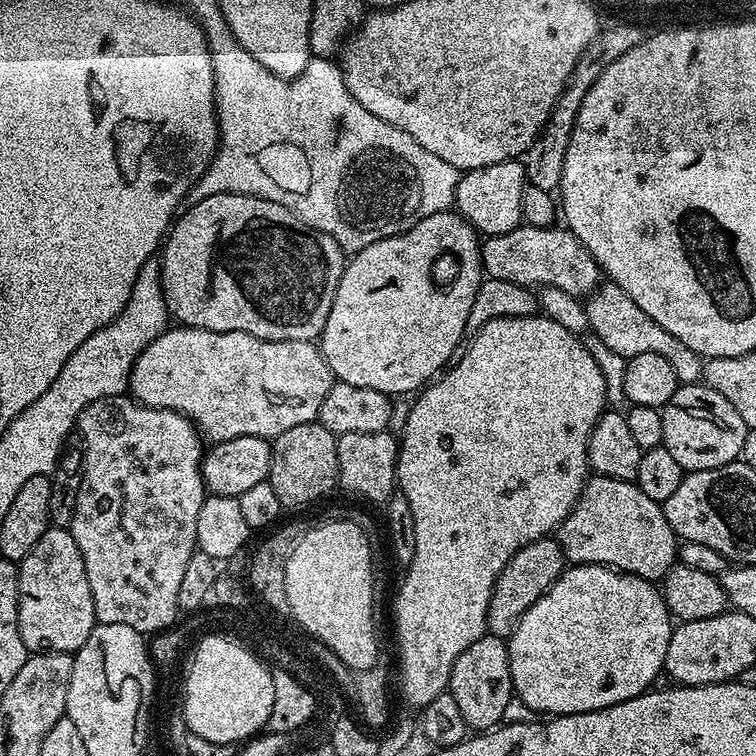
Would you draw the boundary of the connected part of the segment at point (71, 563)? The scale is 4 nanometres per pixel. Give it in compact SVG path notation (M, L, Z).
M50 526L34 542L30 554L18 561L18 630L29 653L67 652L75 654L90 638L98 621L94 610L94 598L90 594L90 578L86 578L86 562L82 562L82 550L74 542L68 528Z

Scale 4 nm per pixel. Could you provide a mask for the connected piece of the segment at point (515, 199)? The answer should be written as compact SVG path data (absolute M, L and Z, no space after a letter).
M519 159L494 162L494 166L472 168L461 175L456 187L454 208L477 233L485 237L506 234L521 227L525 187L524 166Z

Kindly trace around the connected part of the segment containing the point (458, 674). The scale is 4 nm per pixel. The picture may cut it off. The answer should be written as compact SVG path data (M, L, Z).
M485 634L462 650L452 666L446 690L458 704L458 711L469 729L482 733L497 727L506 714L507 703L514 697L505 637Z

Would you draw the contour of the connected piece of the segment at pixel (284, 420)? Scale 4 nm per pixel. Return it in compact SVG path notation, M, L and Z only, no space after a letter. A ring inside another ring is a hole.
M169 327L137 358L130 377L131 395L151 408L169 408L188 417L209 441L243 436L275 438L290 426L313 423L334 377L319 347L310 340L263 340L245 332L211 332Z

